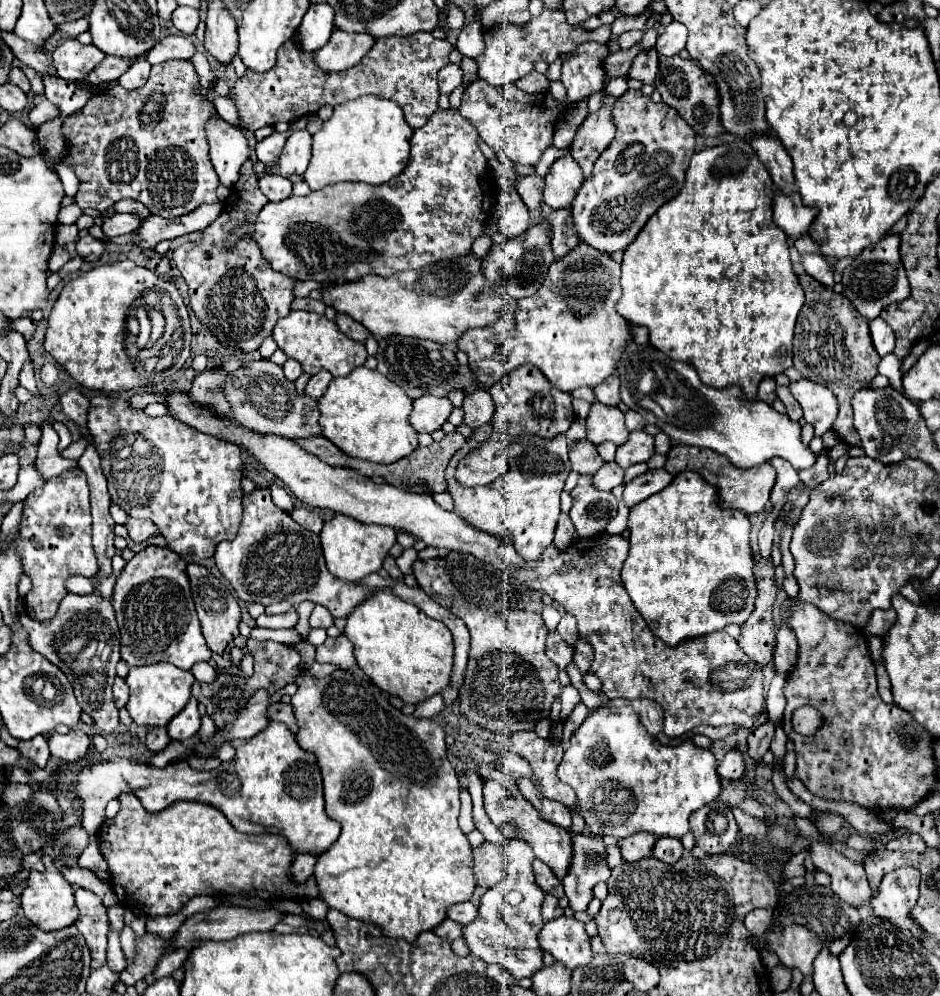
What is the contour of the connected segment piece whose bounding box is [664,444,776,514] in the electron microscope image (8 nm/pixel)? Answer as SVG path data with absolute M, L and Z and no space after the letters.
M672 444L672 448L666 454L666 464L664 468L676 476L676 472L698 472L706 482L714 484L718 488L720 496L720 506L722 508L736 508L746 514L760 512L764 504L770 498L770 490L776 480L776 470L766 464L766 466L752 466L750 470L738 470L732 462L722 458L720 454L714 454L712 450L702 450L698 446L682 446L682 444Z

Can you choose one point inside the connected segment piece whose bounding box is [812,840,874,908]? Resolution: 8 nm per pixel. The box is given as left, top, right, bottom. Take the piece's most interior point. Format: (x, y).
(849, 881)

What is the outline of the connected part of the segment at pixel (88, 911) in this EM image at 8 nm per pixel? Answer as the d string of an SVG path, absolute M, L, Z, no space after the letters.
M76 888L76 906L80 910L80 916L74 924L90 946L90 968L96 970L106 964L106 942L110 934L108 914L102 900L84 888Z

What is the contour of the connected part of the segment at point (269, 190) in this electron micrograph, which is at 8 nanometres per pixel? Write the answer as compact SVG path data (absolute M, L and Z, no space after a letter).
M264 174L260 180L260 190L266 194L268 200L280 202L280 200L286 200L288 196L292 196L292 182L282 176Z

